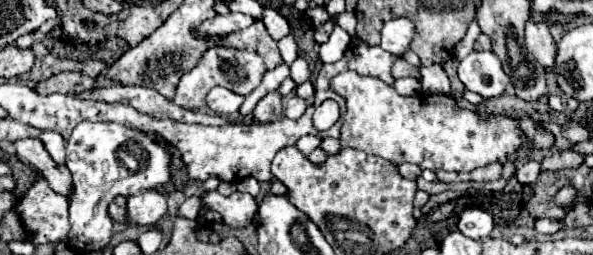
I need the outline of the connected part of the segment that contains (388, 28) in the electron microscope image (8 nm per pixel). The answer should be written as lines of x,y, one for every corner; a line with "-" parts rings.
394,17
384,23
382,27
382,43
380,47
394,57
402,57
416,35
416,25
408,17

